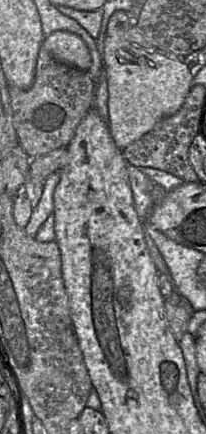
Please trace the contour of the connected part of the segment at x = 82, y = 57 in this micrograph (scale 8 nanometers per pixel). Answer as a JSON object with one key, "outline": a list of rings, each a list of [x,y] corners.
{"outline":[[[54,31],[46,36],[43,47],[58,61],[86,70],[91,67],[92,59],[85,42],[76,34],[68,31]]]}

